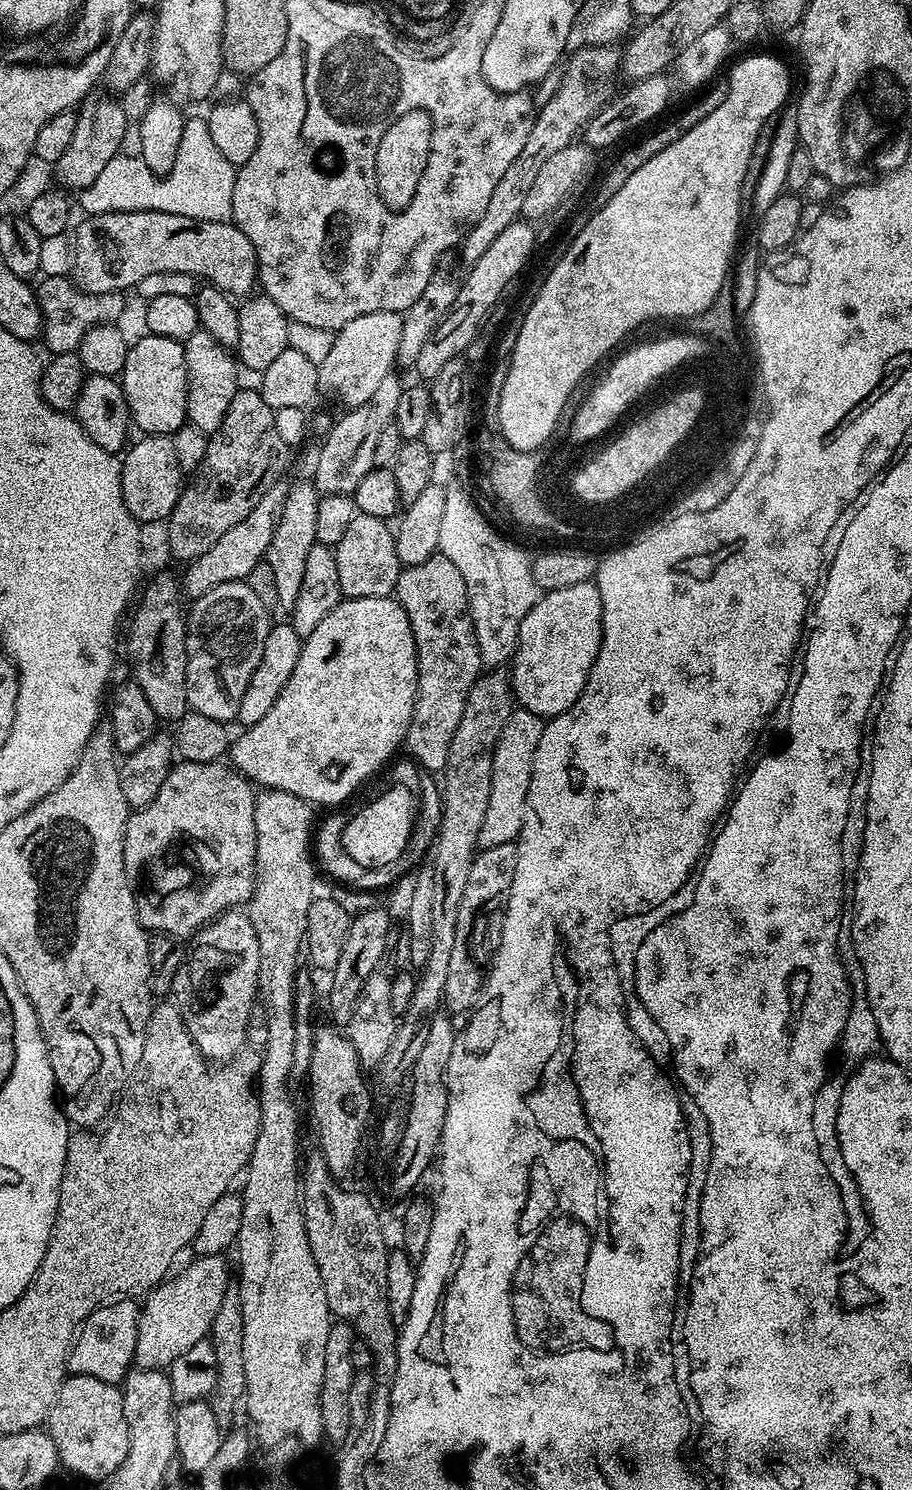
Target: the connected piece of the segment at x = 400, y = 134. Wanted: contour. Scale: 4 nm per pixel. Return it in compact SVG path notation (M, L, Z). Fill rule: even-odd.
M420 108L402 114L394 122L378 145L374 156L377 192L382 202L392 212L403 212L414 198L414 190L418 190L418 182L422 182L422 174L426 170L426 162L432 149L432 117Z

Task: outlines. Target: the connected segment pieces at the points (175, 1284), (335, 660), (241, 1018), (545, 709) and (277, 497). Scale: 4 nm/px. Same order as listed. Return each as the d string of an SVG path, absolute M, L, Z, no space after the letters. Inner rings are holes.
M223 1255L193 1259L193 1264L186 1265L143 1297L136 1339L135 1363L139 1367L167 1370L178 1354L186 1354L194 1342L211 1333L214 1314L218 1314L218 1306L230 1287L228 1264L224 1259Z
M392 596L341 599L340 605L334 610L330 610L330 614L326 614L326 618L322 618L322 622L318 622L318 626L314 626L314 634L303 637L298 654L298 666L294 666L294 674L290 674L290 682L286 682L286 686L282 686L282 694L278 694L278 702L274 702L274 706L270 706L269 712L262 717L262 722L245 727L241 731L244 733L237 740L235 737L231 741L231 767L261 789L286 790L286 794L294 794L298 798L307 800L313 806L319 806L319 804L340 806L340 803L367 776L374 775L395 754L396 747L401 747L404 744L404 735L410 726L410 718L414 714L417 678L414 634L410 630L410 618L406 618L406 610L402 610L400 603Z
M229 910L205 924L191 941L188 957L176 969L171 995L182 1022L196 1044L201 1056L208 1062L227 1062L246 1044L246 1030L250 1022L250 1010L258 1002L260 979L258 978L258 938L247 911Z
M592 580L543 593L522 618L516 653L510 661L515 703L542 718L557 716L574 706L600 653L603 629L602 598Z
M284 482L270 486L270 490L262 494L258 506L254 506L254 510L250 510L250 514L246 514L246 518L238 522L238 526L230 526L230 530L226 530L226 534L222 534L222 538L218 538L218 542L214 542L214 546L206 550L206 554L187 561L185 568L188 569L185 570L184 576L182 575L182 592L185 597L188 595L189 601L202 598L206 590L222 582L247 581L250 570L254 570L254 566L261 564L268 555L270 538L274 534L280 507L284 505L284 496L288 490L289 485Z

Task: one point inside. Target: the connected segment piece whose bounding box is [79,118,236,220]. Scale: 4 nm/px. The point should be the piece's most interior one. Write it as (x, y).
(200, 185)

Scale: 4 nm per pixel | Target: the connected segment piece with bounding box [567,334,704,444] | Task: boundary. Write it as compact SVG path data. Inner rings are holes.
M680 334L678 336L668 336L658 340L652 340L644 344L640 344L628 351L624 350L614 359L616 368L610 370L608 378L598 386L587 389L587 396L577 408L571 422L567 439L571 444L589 444L597 441L612 429L614 422L618 421L622 416L622 408L640 392L644 390L644 386L654 380L656 376L660 376L662 372L675 373L684 362L692 359L700 359L702 353L703 335Z

